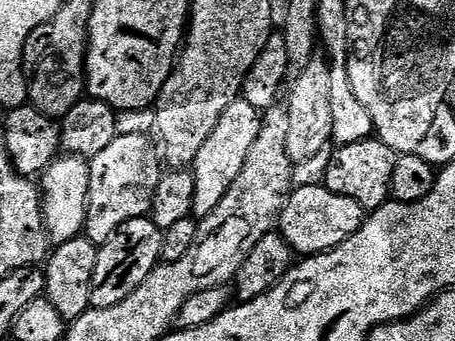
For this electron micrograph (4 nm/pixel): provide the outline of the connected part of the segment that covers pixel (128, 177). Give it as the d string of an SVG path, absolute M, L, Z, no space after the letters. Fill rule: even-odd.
M125 133L114 137L112 143L100 151L100 155L91 157L88 161L90 179L84 235L99 247L112 239L112 235L124 223L149 214L164 172L155 142L150 142L142 133Z

